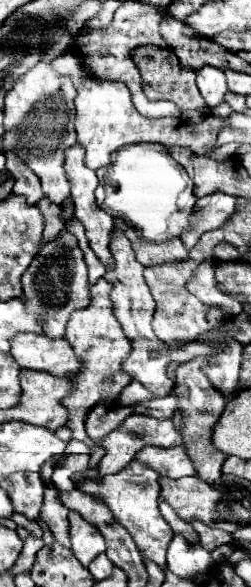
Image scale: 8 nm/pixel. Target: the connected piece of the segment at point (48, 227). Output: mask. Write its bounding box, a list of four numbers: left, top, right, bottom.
[37,198,65,242]

